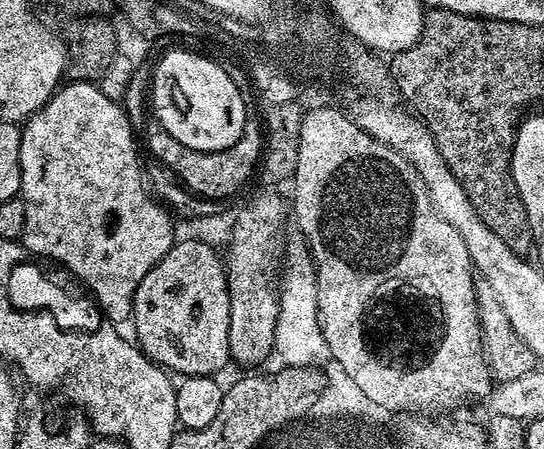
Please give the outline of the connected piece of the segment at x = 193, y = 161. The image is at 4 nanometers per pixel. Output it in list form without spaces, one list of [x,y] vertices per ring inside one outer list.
[[[253,117],[246,118],[245,132],[231,145],[222,151],[196,151],[171,137],[171,133],[154,129],[149,135],[149,151],[156,162],[166,167],[177,176],[179,183],[188,192],[203,199],[229,201],[233,194],[248,181],[254,178],[263,159],[263,127]]]

